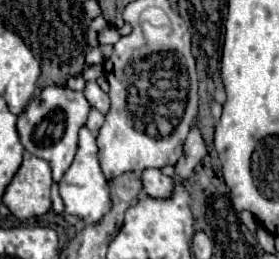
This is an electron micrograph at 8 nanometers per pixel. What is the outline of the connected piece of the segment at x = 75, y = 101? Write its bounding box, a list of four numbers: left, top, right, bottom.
[17,85,91,183]

